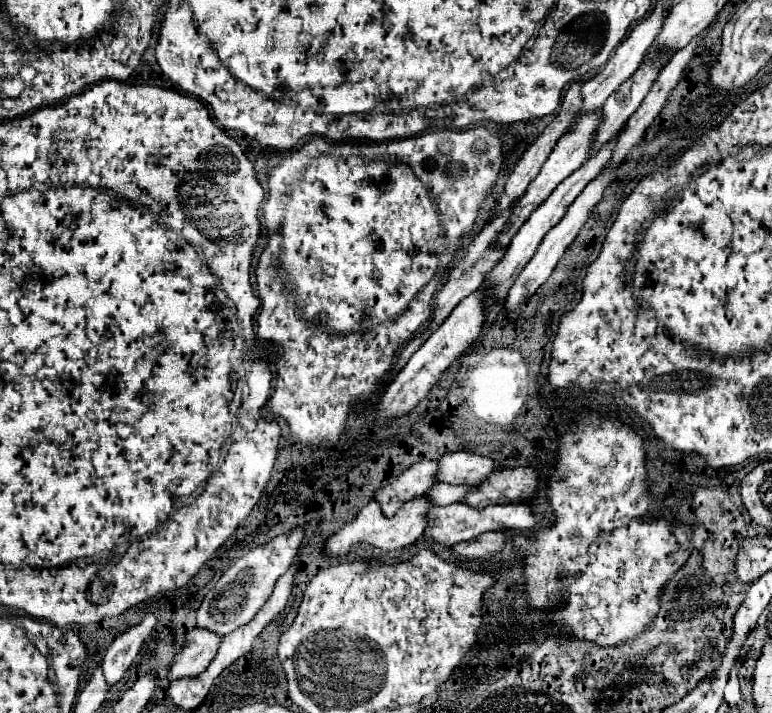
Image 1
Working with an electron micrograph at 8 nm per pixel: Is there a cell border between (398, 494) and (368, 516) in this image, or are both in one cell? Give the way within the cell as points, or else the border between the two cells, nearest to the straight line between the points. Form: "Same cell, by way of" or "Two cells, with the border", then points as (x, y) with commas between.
Two cells, with the border (374, 500), (381, 504), (385, 517), (393, 517), (407, 501), (427, 494)

